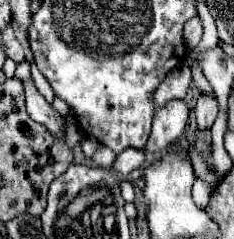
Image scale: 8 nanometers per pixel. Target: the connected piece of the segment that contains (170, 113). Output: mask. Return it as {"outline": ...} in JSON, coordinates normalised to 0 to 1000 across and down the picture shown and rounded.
{"outline":[[[739,423],[688,448],[654,481],[654,540],[620,623],[645,640],[684,636],[752,594],[791,548],[799,481],[808,481],[808,439],[791,423]]]}

